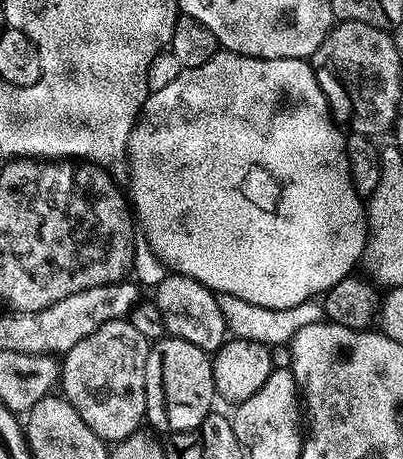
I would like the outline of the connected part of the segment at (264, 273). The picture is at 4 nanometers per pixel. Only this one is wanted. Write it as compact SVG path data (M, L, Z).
M220 51L213 55L213 59L209 59L209 63L201 63L201 67L184 68L181 75L177 75L177 79L173 79L173 83L161 87L161 91L148 92L143 109L139 113L139 119L136 121L129 137L125 165L126 168L131 168L131 205L135 208L136 219L139 220L139 227L137 223L138 232L147 241L151 250L155 252L157 259L161 259L161 263L166 265L172 274L187 276L189 279L195 280L196 283L203 284L216 295L228 293L229 295L237 295L237 299L245 299L245 303L257 303L257 307L284 309L285 307L297 307L301 303L318 298L320 295L329 292L337 283L341 283L341 279L350 277L356 272L357 266L363 260L363 252L367 242L367 210L364 198L356 193L349 175L347 137L335 126L335 121L331 118L331 109L327 106L327 97L323 94L323 85L319 82L319 77L315 74L315 69L311 64L312 62L307 59L257 59L256 57L246 57L240 53Z

